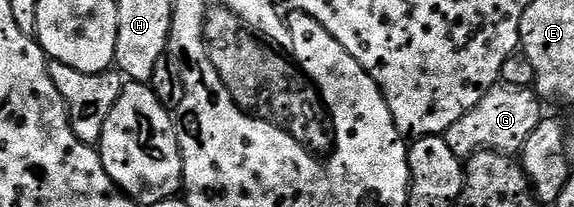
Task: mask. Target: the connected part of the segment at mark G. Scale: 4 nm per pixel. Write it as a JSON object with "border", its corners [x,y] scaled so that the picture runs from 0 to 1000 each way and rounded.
{"border":[[[868,406],[847,444],[824,531],[774,638],[772,662],[782,696],[784,725],[805,773],[838,729],[901,744],[909,729],[929,628],[949,570],[944,517],[948,522],[946,493],[930,430]]]}

